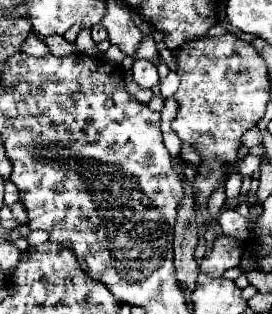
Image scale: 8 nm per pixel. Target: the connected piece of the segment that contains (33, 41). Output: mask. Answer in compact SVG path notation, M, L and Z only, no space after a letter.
M30 33L28 35L28 39L22 45L22 51L26 55L34 55L34 57L46 57L46 55L50 55L48 45L38 37L38 33Z

